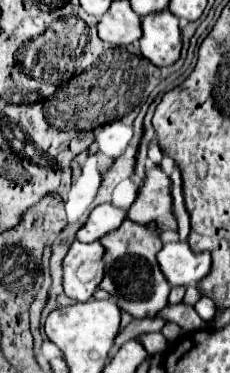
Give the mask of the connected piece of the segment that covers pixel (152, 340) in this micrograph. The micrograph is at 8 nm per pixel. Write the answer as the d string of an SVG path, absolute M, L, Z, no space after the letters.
M156 332L156 334L142 334L142 336L138 336L138 342L144 346L144 350L150 356L156 354L156 352L162 352L164 348L168 348L168 342L166 342L166 338L160 332Z

